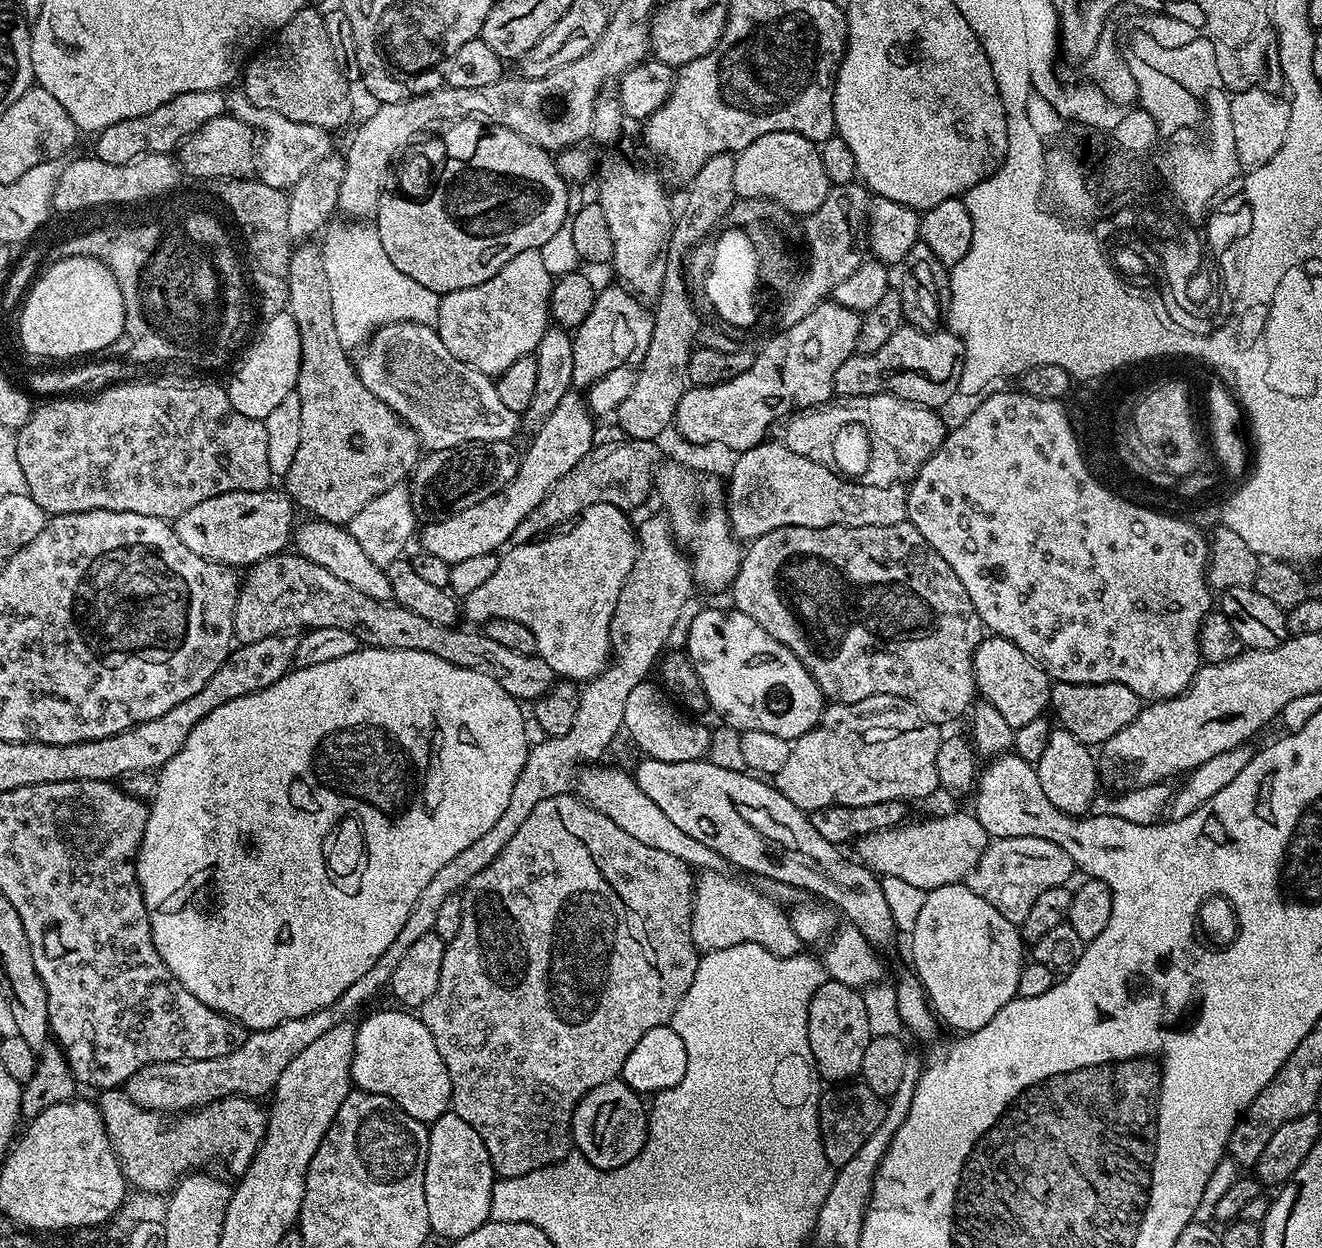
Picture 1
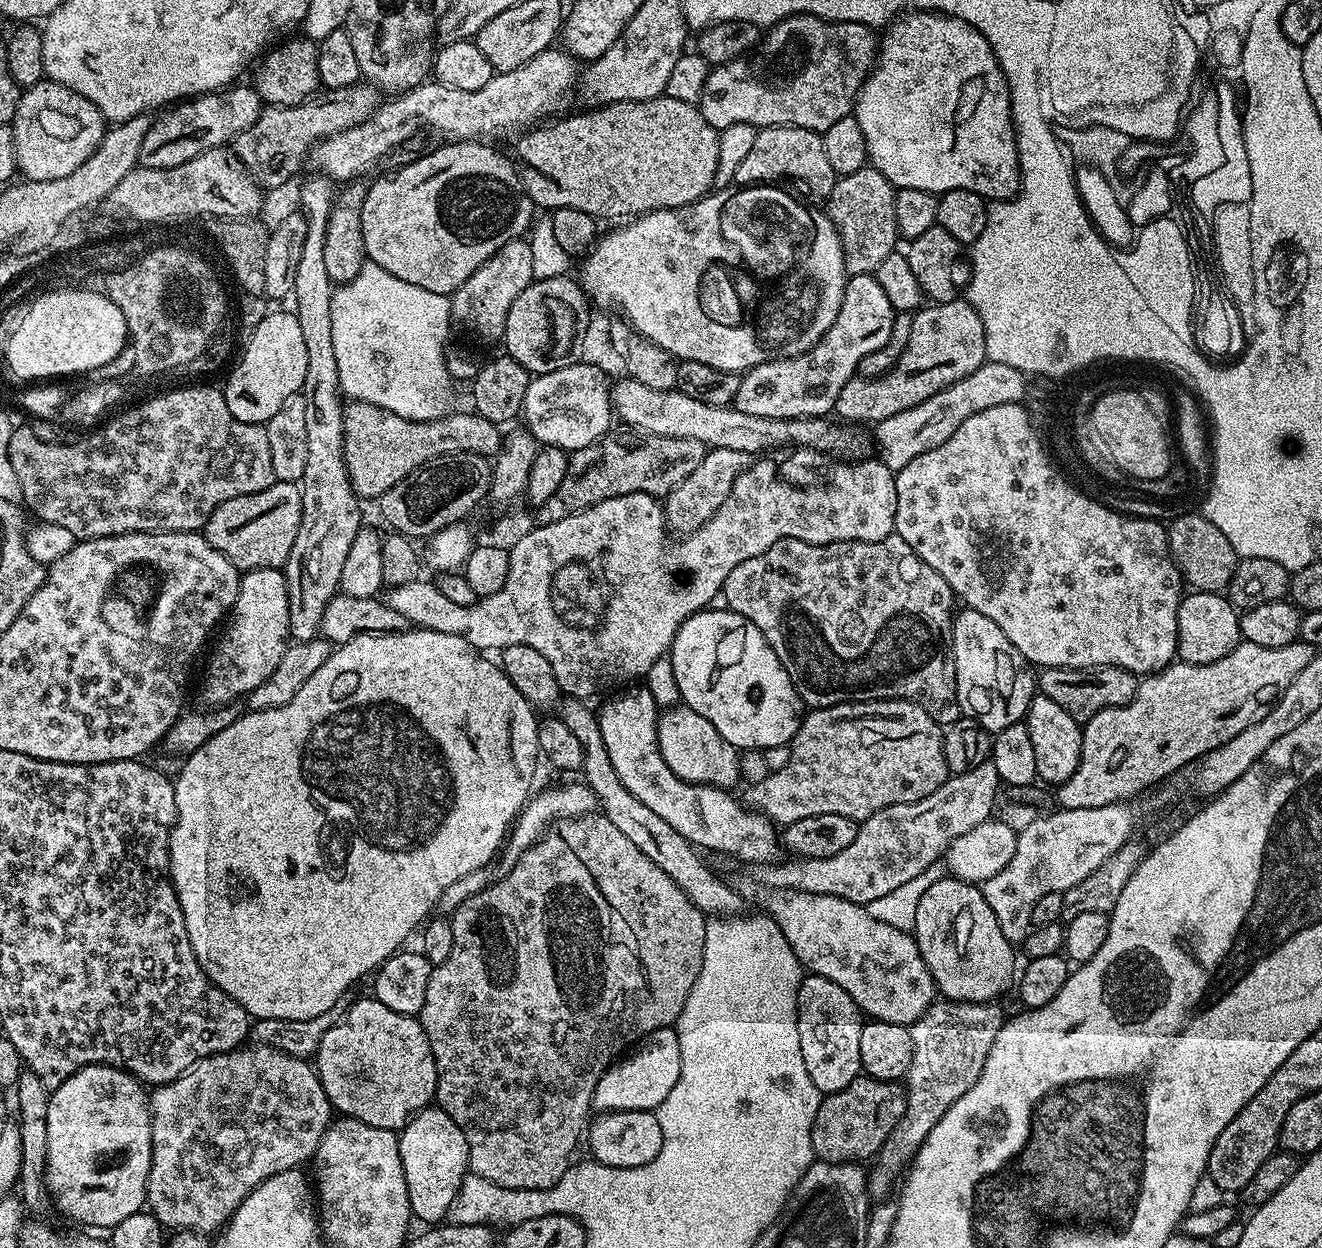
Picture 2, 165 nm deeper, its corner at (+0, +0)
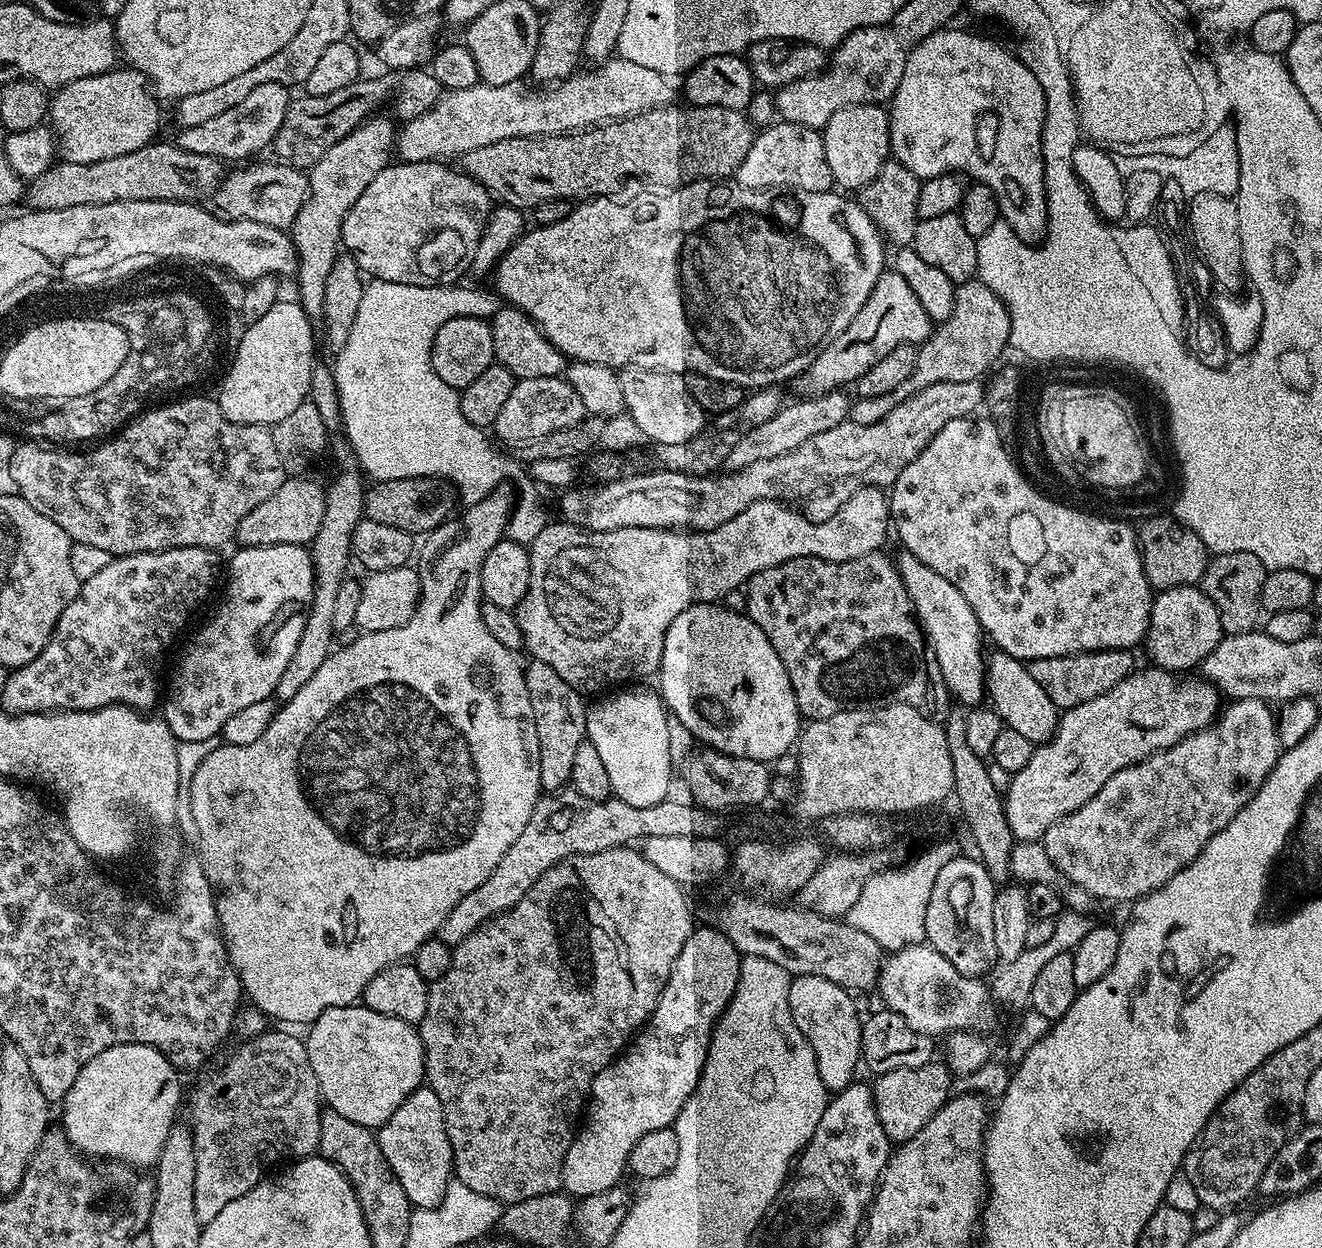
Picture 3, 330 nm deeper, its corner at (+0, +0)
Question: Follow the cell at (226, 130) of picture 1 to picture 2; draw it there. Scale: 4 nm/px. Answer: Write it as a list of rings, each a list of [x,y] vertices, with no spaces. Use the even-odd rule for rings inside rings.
[[[361,82],[351,84],[345,88],[330,88],[327,90],[317,91],[298,105],[282,105],[280,107],[265,107],[260,116],[250,126],[250,130],[242,130],[230,145],[230,151],[244,163],[248,173],[255,178],[261,189],[280,188],[287,180],[292,180],[296,176],[296,171],[309,159],[312,147],[320,141],[330,138],[347,128],[358,126],[366,122],[375,114],[376,109],[382,103],[382,93],[374,84]]]

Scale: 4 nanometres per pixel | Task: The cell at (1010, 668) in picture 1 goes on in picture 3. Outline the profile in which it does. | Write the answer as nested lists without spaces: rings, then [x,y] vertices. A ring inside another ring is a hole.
[[[901,551],[899,555],[895,557],[896,568],[906,586],[906,594],[912,599],[916,619],[924,629],[935,667],[936,664],[940,667],[940,676],[949,688],[947,691],[967,706],[979,705],[986,696],[986,636],[974,610],[970,610],[970,602],[966,602],[961,592],[954,590],[942,574],[934,574],[926,562],[918,562],[914,554]]]

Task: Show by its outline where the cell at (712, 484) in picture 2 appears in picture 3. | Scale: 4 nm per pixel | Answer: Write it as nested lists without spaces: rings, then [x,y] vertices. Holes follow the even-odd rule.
[[[837,390],[826,392],[823,396],[796,398],[796,401],[785,403],[784,407],[770,418],[770,422],[753,423],[752,429],[745,436],[735,437],[732,449],[728,455],[727,467],[735,470],[745,468],[754,462],[763,462],[765,458],[778,458],[778,454],[790,454],[802,442],[814,438],[814,434],[823,434],[825,430],[834,430],[834,426],[848,420],[850,396],[847,391]]]

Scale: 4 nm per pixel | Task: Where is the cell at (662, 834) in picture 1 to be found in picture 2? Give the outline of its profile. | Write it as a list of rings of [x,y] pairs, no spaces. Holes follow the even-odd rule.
[[[752,880],[738,884],[740,895],[748,902],[756,896],[764,907],[761,909],[776,921],[786,942],[790,942],[801,965],[811,975],[838,982],[865,1017],[911,1026],[937,999],[936,983],[912,932],[886,926],[878,916],[870,915],[865,905],[846,898],[758,887],[757,881]]]

